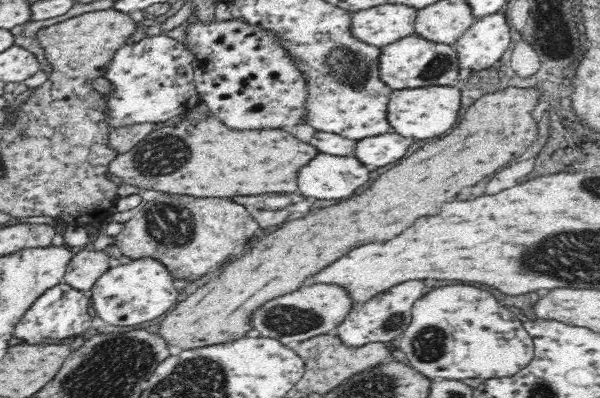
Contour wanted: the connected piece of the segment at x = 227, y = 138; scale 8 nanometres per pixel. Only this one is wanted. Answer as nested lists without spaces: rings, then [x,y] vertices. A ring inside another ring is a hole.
[[[203,103],[197,105],[194,110],[186,115],[184,119],[170,127],[155,129],[148,134],[137,146],[134,146],[125,154],[117,153],[115,158],[108,164],[108,172],[119,176],[123,182],[132,184],[142,191],[154,190],[167,195],[187,195],[187,196],[219,196],[219,198],[229,198],[229,196],[255,196],[255,194],[291,194],[297,190],[297,172],[301,166],[305,166],[310,160],[318,155],[318,150],[309,143],[293,137],[291,133],[285,130],[263,130],[263,131],[243,131],[231,130],[227,128],[218,118],[212,115],[212,112]]]

